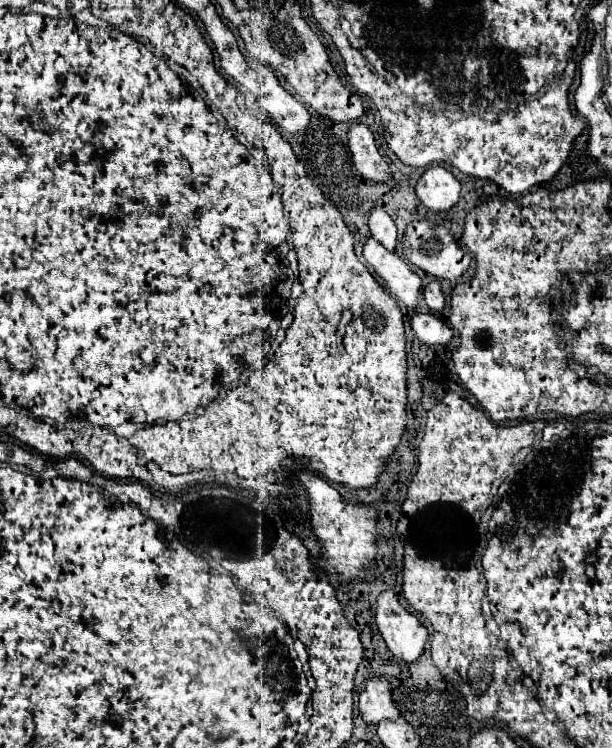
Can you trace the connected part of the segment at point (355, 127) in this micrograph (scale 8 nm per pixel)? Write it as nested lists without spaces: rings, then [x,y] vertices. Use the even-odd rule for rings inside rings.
[[[352,124],[348,130],[348,146],[352,152],[354,166],[364,178],[374,182],[392,182],[386,160],[376,148],[374,136],[366,124]]]

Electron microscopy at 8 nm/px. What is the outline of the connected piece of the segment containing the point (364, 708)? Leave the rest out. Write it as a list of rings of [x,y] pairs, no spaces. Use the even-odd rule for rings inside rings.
[[[368,676],[360,690],[360,712],[364,722],[378,724],[382,720],[398,718],[398,708],[394,706],[392,686],[384,676]]]

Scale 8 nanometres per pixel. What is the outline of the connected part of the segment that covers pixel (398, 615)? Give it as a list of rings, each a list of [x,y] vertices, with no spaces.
[[[386,590],[378,596],[378,612],[376,612],[376,624],[378,630],[390,648],[390,652],[408,664],[416,662],[428,642],[428,630],[420,624],[418,616],[404,608],[398,602],[398,596],[394,590]]]

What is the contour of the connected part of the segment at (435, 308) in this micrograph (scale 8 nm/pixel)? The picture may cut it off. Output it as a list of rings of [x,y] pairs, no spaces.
[[[432,280],[428,284],[424,284],[424,300],[428,304],[428,308],[434,312],[434,314],[442,314],[442,308],[444,308],[444,294],[442,294],[442,288],[440,288],[440,282],[438,280]]]

